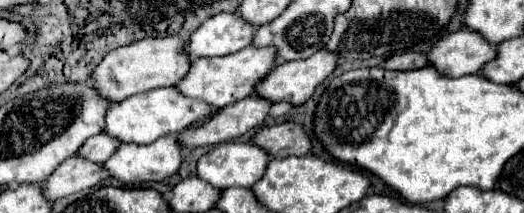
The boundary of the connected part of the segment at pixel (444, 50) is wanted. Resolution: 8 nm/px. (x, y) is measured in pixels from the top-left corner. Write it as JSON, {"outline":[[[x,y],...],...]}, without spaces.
{"outline":[[[460,29],[456,33],[448,33],[448,35],[440,37],[430,47],[426,57],[430,57],[430,67],[436,67],[444,77],[462,77],[462,75],[476,73],[486,61],[494,59],[496,57],[496,47],[486,43],[478,33],[468,31],[468,29]]]}

